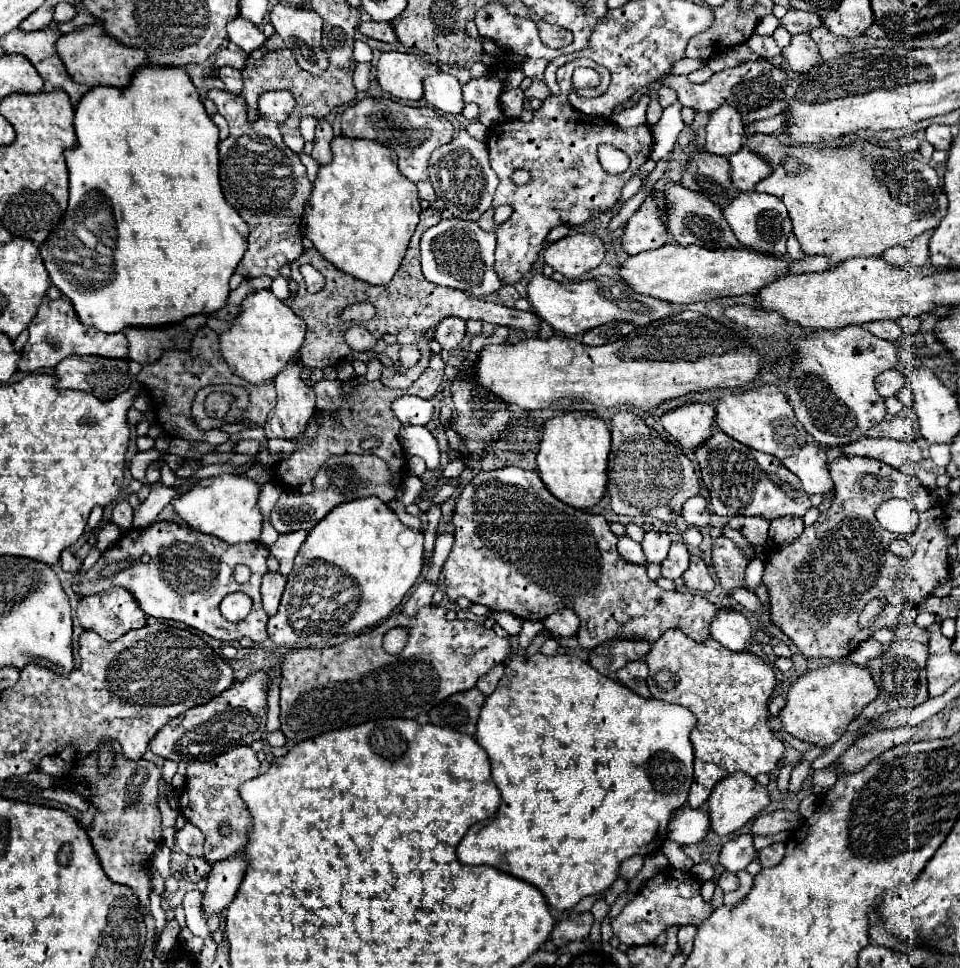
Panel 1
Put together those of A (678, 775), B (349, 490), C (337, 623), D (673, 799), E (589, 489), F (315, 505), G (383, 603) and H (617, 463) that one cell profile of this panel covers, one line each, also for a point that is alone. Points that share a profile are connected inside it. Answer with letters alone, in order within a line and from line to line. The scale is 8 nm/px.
A D
B F
C G
E
H

